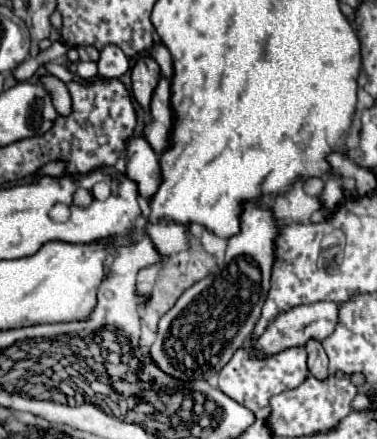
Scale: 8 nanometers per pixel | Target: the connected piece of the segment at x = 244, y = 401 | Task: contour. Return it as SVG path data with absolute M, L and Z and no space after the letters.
M302 346L288 348L288 350L272 356L270 360L256 360L256 358L252 358L252 354L246 348L242 348L220 370L218 388L226 396L236 400L238 404L250 408L256 414L256 420L264 420L266 422L266 416L270 414L270 406L268 406L270 396L280 394L280 392L290 390L290 388L296 388L308 374L310 372L306 368L306 350Z

